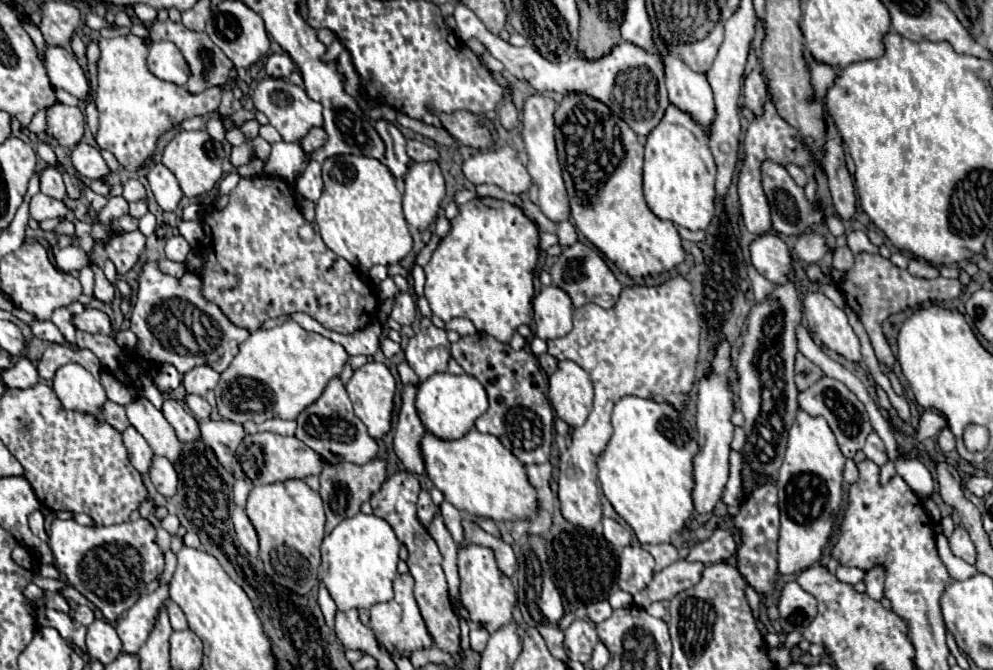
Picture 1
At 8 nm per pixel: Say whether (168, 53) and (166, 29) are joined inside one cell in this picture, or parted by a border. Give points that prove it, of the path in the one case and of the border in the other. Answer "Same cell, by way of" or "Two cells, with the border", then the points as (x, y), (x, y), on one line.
Two cells, with the border (151, 41), (170, 41), (178, 47), (189, 70), (188, 81), (184, 87)

